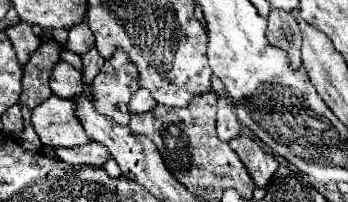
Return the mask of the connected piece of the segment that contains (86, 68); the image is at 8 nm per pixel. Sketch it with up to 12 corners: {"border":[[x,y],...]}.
{"border":[[93,47],[81,57],[83,81],[93,83],[105,59]]}

